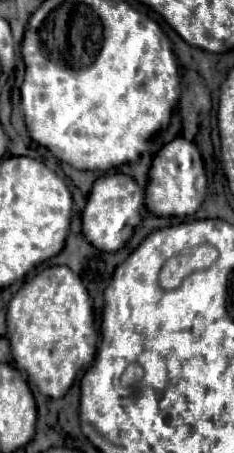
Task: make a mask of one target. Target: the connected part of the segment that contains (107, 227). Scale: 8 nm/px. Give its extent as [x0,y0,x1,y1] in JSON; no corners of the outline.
[83,173,143,251]

